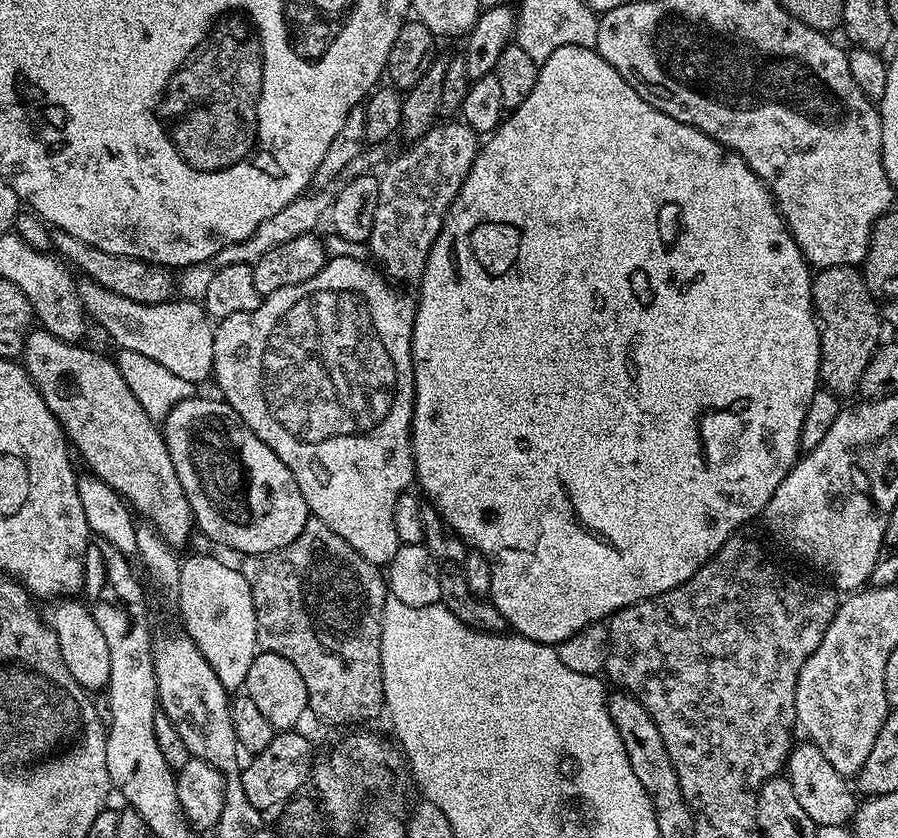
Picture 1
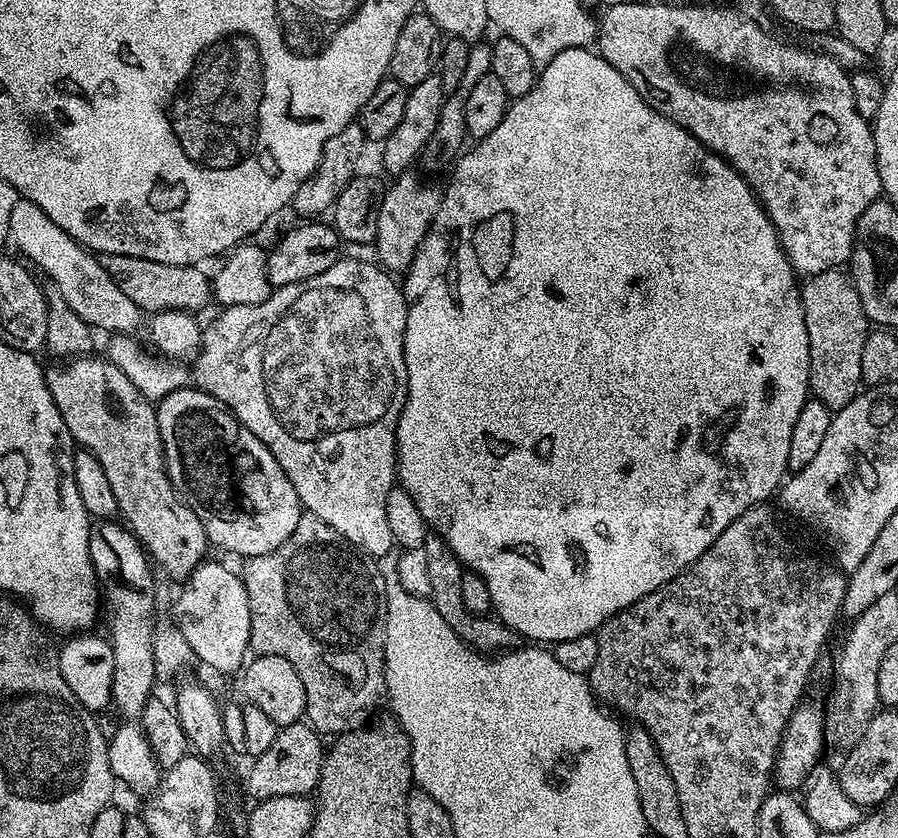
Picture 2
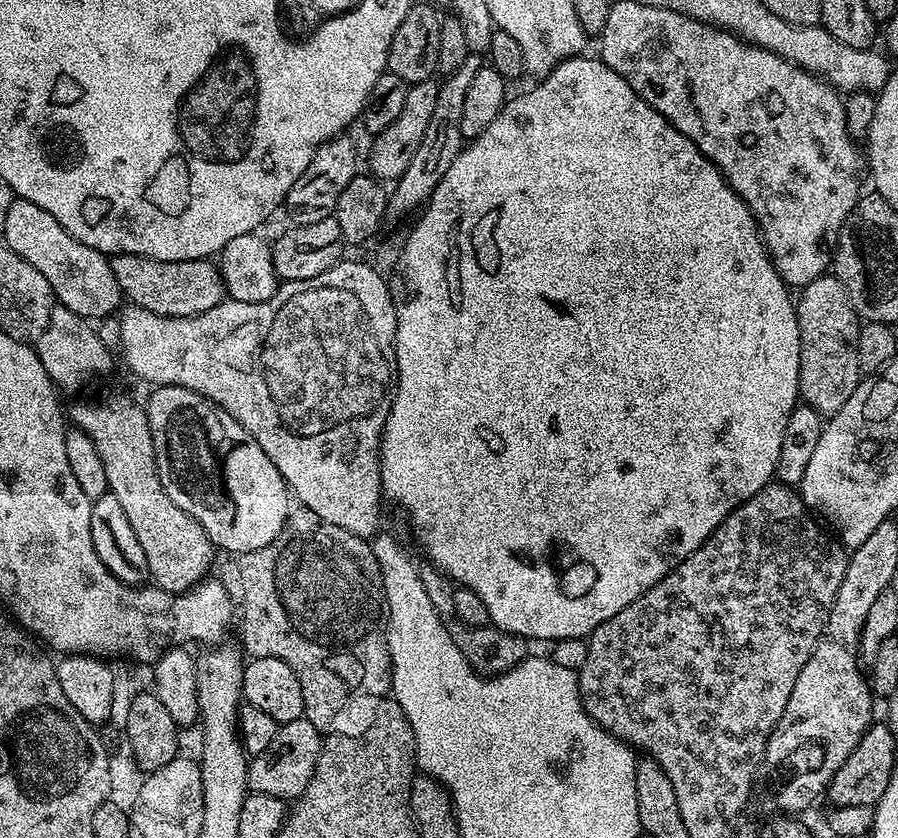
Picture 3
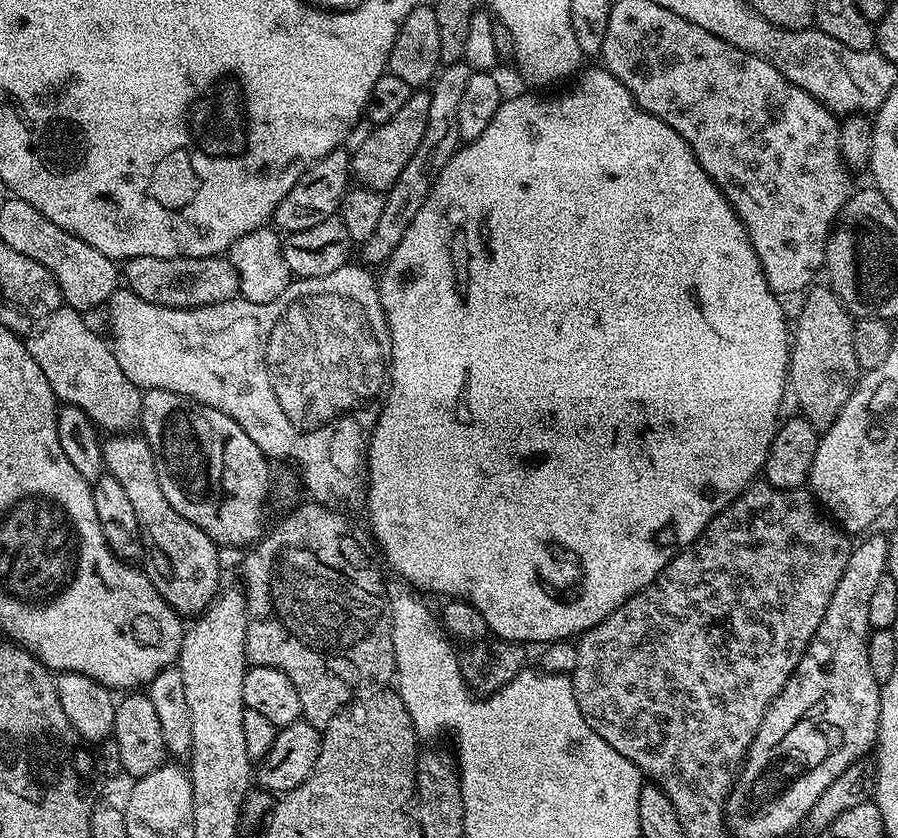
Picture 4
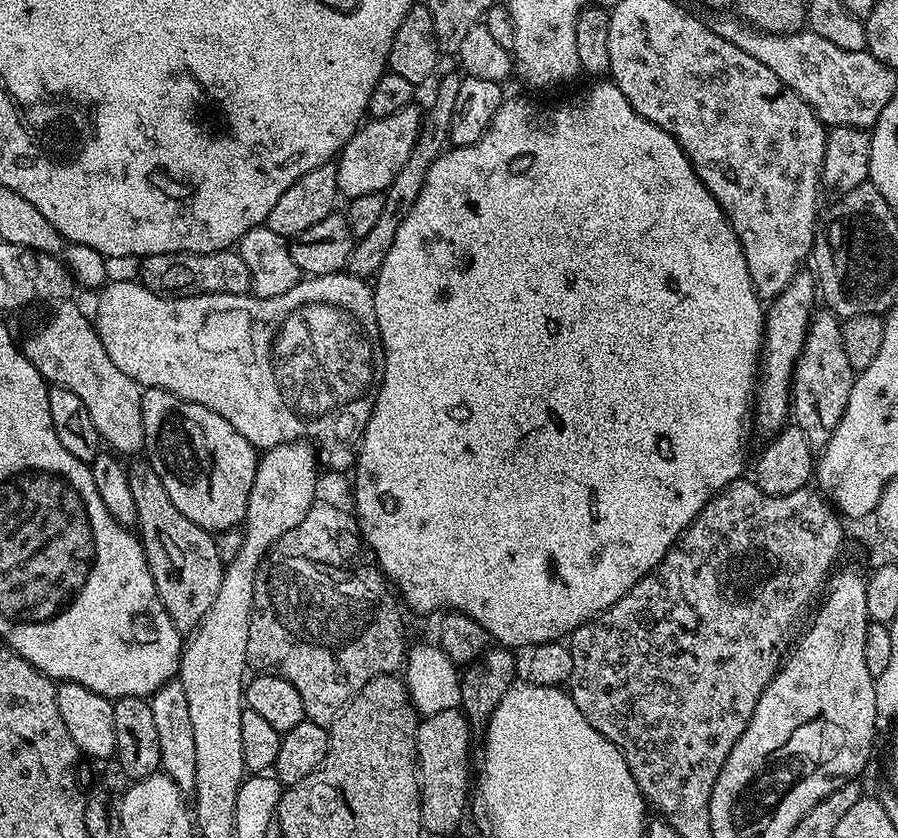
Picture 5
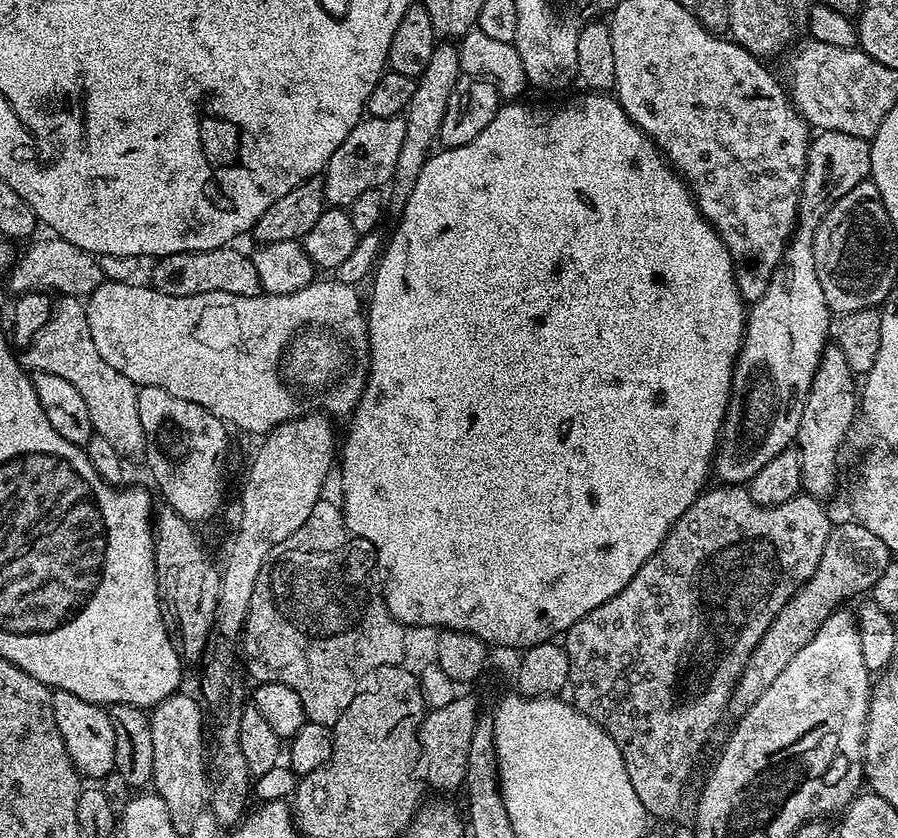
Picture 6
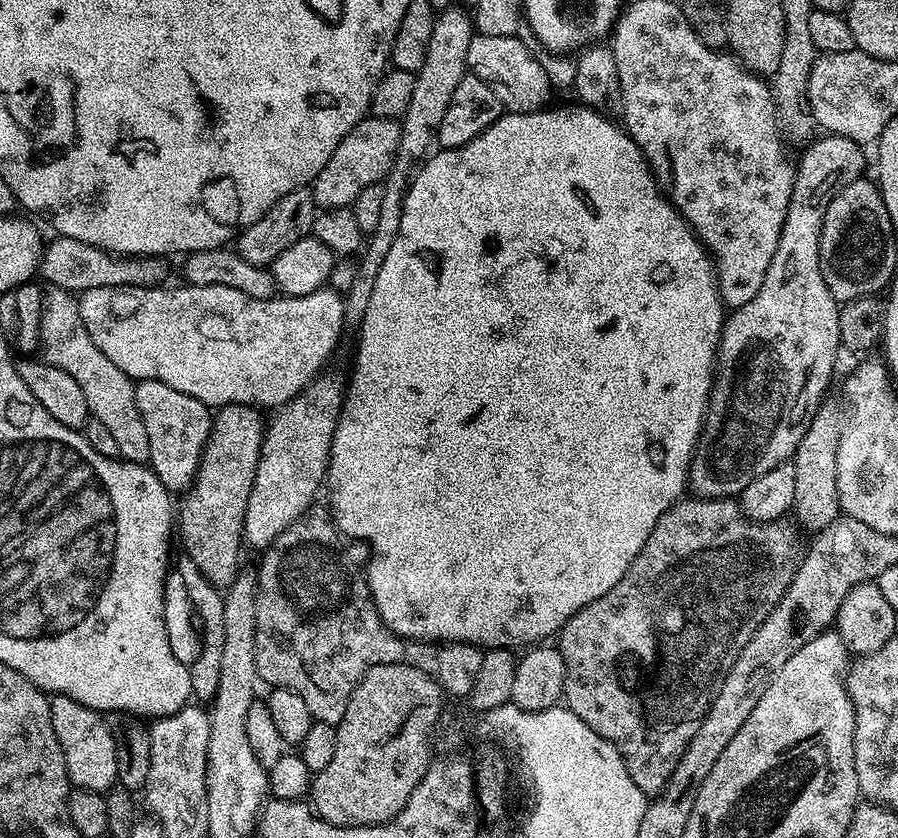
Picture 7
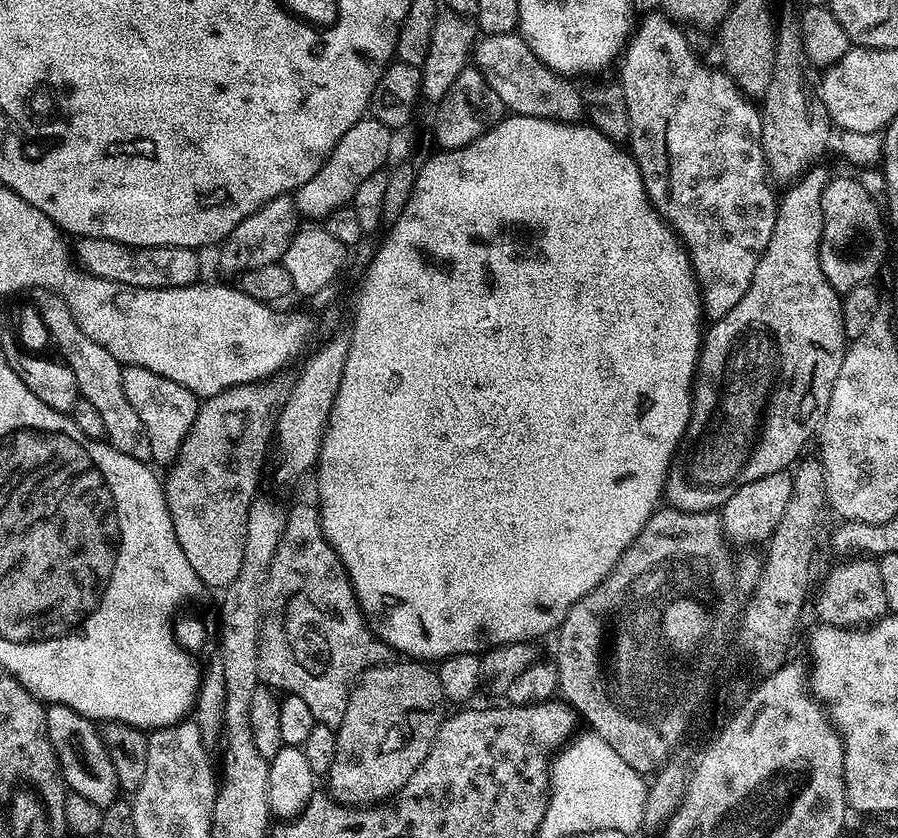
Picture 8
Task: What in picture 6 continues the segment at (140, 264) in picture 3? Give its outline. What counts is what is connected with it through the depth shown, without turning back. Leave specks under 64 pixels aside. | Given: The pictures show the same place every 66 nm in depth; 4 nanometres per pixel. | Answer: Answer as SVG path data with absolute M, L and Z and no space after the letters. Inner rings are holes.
M225 246L201 252L179 252L169 256L161 256L152 268L151 287L171 296L193 296L207 292L225 292L239 296L259 296L262 289L258 270L254 270L254 262L246 251L239 252L236 246Z

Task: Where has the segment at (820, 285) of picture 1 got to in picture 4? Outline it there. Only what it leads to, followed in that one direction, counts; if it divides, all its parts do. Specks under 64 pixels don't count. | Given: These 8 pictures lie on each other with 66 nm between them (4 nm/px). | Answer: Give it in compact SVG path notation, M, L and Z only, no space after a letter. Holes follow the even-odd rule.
M812 286L803 293L804 301L800 304L800 313L794 316L794 331L790 336L790 351L788 354L788 382L791 395L796 395L799 415L805 416L817 433L823 434L838 418L838 414L846 406L850 394L856 388L862 370L854 358L854 334L852 325L854 317L842 301L833 294L831 287L816 288Z

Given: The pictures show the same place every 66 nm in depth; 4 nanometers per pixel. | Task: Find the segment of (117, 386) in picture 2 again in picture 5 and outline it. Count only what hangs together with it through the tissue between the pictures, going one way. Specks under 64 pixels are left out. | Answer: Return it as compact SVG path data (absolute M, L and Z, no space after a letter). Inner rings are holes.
M140 462L127 471L130 494L134 494L136 507L135 523L140 524L138 535L154 578L161 609L181 634L191 634L196 631L202 618L206 618L206 610L210 610L218 595L218 586L222 586L225 557L220 557L217 537L190 522L190 518L186 518L186 514L182 514L182 510L170 502L170 494L166 494L162 478L154 474L148 463Z

